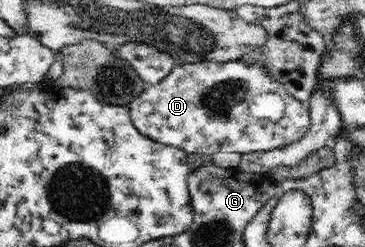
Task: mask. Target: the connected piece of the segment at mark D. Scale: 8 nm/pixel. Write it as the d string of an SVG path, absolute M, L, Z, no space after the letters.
M243 60L228 64L203 62L177 66L162 82L149 85L128 107L133 123L140 133L162 144L181 148L188 154L248 154L283 149L304 138L311 124L307 103L294 98L284 85L270 79L260 66Z

